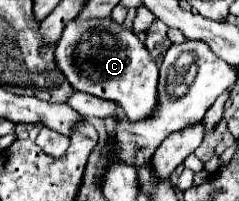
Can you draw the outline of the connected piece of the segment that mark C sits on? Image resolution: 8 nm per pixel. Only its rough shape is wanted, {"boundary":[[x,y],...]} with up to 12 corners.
{"boundary":[[69,21],[57,65],[133,123],[159,105],[159,67],[125,25]]}

